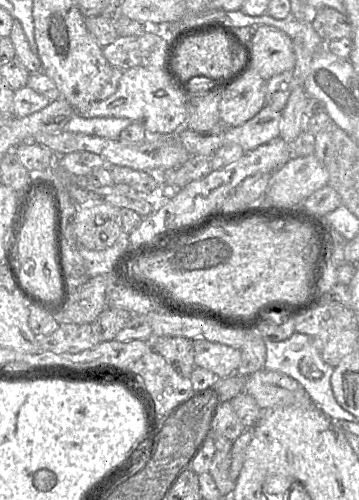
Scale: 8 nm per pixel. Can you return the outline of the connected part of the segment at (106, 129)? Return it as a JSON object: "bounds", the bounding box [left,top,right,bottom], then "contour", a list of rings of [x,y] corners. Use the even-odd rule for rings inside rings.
{"bounds":[63,114,133,140],"contour":[[[75,114],[71,118],[71,120],[64,126],[63,130],[118,140],[121,131],[132,123],[133,121],[127,118],[83,118],[80,115]]]}

